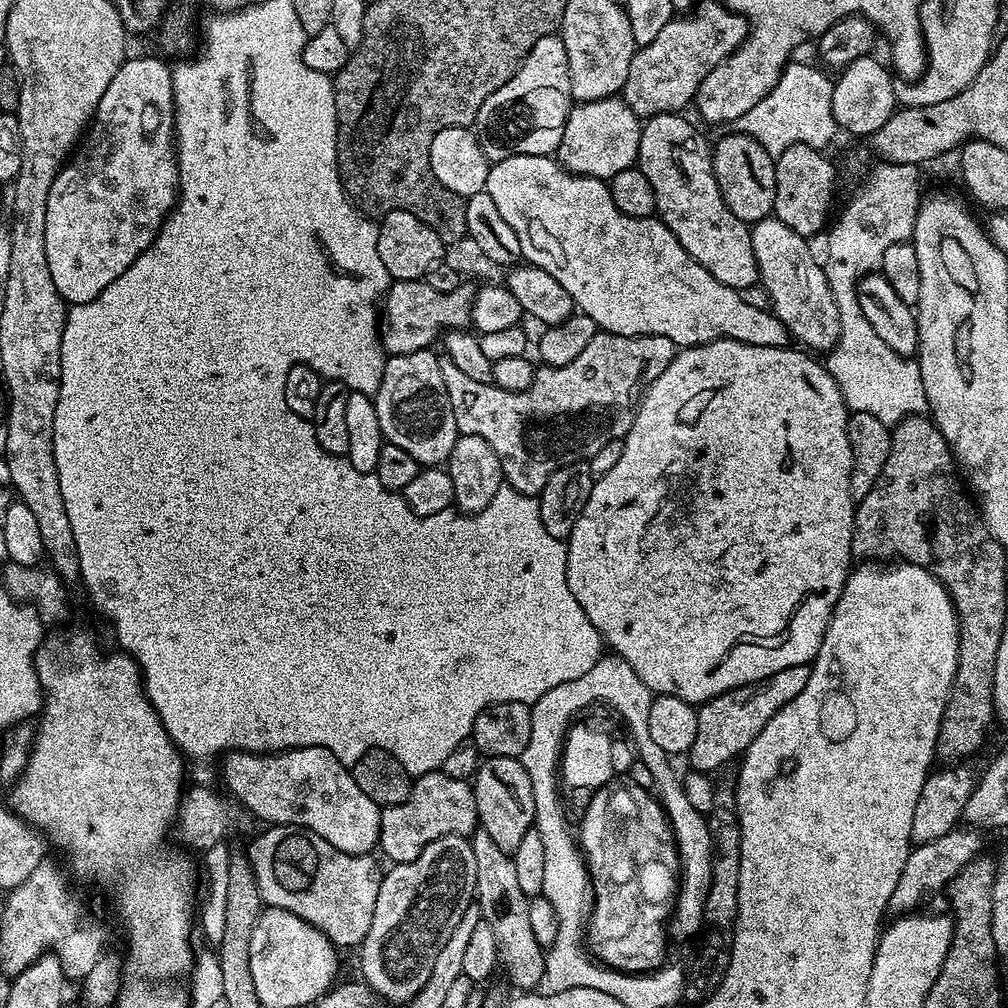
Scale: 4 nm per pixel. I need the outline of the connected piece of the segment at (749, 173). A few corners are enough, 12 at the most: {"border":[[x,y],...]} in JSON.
{"border":[[729,131],[712,148],[718,190],[746,225],[773,215],[776,161]]}

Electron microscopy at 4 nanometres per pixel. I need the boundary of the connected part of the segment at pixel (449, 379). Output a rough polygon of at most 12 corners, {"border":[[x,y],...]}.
{"border":[[597,331],[507,392],[440,360],[457,433],[507,487],[624,439],[678,345]]}

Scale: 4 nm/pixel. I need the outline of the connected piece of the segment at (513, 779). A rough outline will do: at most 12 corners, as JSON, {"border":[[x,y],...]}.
{"border":[[489,756],[476,819],[511,853],[536,823],[523,759]]}

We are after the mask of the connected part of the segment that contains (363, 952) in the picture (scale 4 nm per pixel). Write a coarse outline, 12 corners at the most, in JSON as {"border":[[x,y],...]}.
{"border":[[443,836],[383,873],[363,983],[404,1006],[466,906],[472,841]]}

